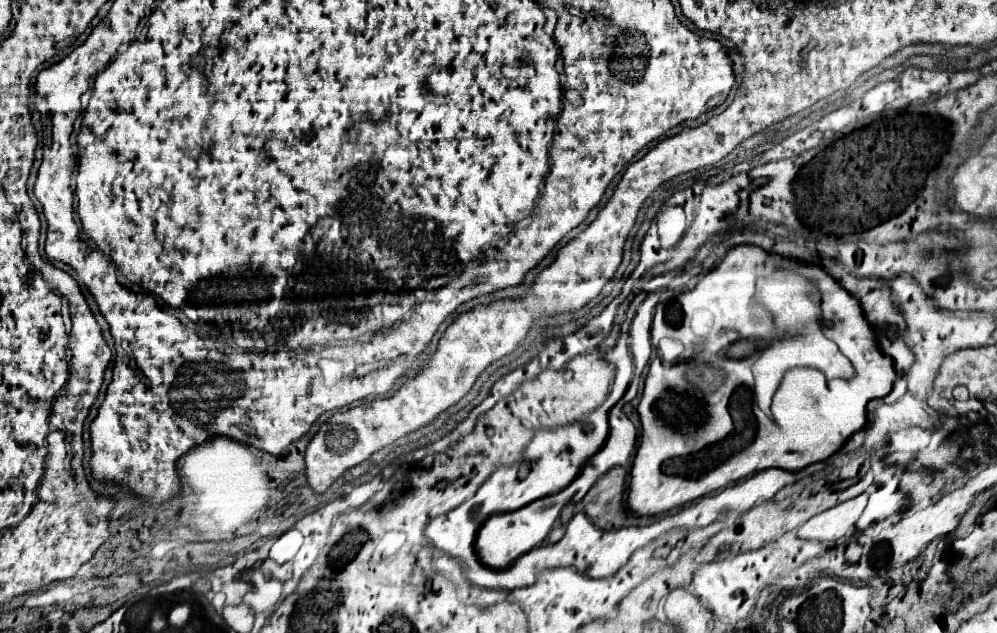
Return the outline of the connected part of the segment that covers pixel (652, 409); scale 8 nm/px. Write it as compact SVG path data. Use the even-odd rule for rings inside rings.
M799 265L797 269L805 279L809 279L815 289L811 299L821 303L821 321L831 323L825 327L827 339L837 343L843 355L849 355L849 361L855 369L851 379L831 379L827 383L825 375L813 367L795 367L789 369L773 397L771 417L759 411L753 395L753 375L751 375L751 359L729 359L727 357L727 381L715 393L703 393L699 389L691 389L685 375L691 363L667 363L661 357L655 357L649 365L649 373L645 377L645 391L641 403L637 407L643 433L641 443L631 467L629 491L627 491L627 509L639 517L655 517L669 513L675 507L691 503L699 497L705 497L717 489L723 489L739 479L747 479L753 473L777 467L785 471L799 471L811 463L825 461L833 453L837 453L843 443L863 429L867 417L865 407L875 397L889 395L895 383L893 361L885 359L881 351L877 351L875 329L865 323L861 315L861 307L857 307L857 299L849 295L831 275L827 275L817 265Z

